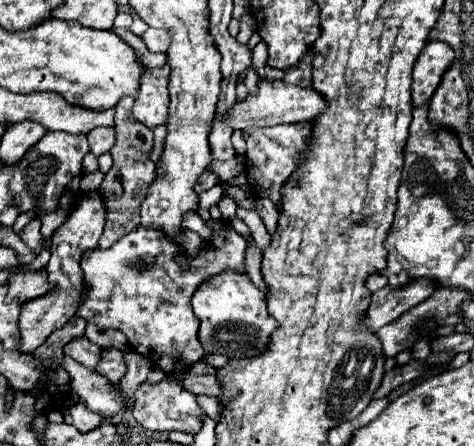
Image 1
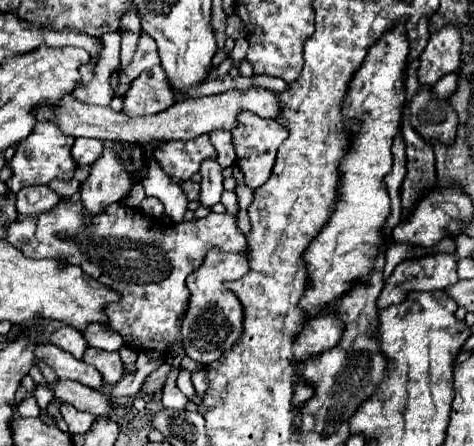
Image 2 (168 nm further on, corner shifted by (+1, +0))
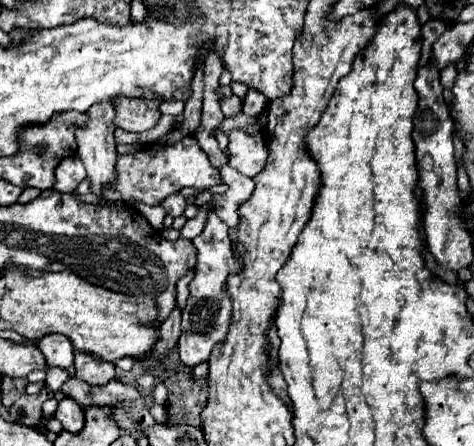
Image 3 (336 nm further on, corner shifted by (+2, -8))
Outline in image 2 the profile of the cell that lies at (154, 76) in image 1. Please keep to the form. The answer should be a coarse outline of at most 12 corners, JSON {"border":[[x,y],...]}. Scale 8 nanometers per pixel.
{"border":[[165,70],[141,72],[125,94],[131,118],[163,112],[175,102]]}

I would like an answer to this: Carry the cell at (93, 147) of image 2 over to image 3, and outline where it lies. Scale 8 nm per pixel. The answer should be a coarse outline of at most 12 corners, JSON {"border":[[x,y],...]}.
{"border":[[70,156],[56,168],[56,192],[74,192],[86,178],[84,164]]}

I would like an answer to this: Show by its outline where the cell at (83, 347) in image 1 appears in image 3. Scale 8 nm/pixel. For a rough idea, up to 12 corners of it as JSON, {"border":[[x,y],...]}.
{"border":[[48,334],[36,342],[50,366],[70,370],[72,342],[62,334]]}

